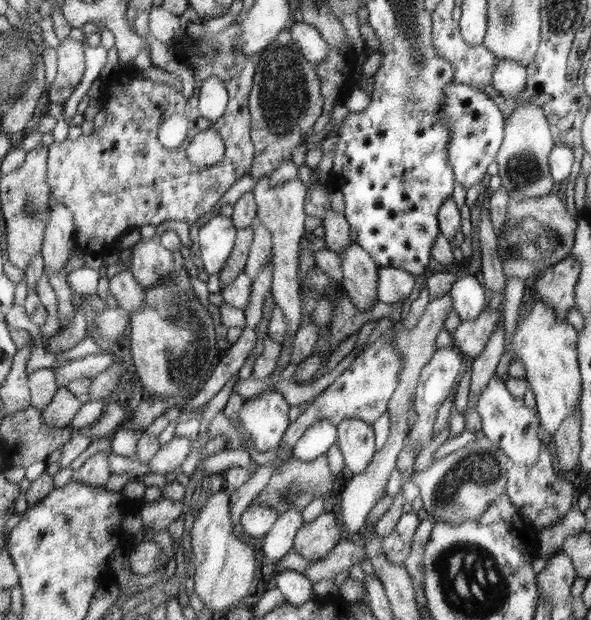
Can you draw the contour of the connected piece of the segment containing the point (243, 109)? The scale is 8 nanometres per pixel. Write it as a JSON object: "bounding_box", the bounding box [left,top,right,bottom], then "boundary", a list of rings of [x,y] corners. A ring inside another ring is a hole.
{"bounding_box":[48,27,257,255],"boundary":[[[226,27],[218,32],[203,32],[199,38],[189,38],[184,35],[177,48],[182,54],[176,55],[184,61],[188,68],[192,68],[196,76],[196,90],[190,99],[182,95],[181,90],[174,89],[164,83],[154,82],[148,78],[134,76],[130,84],[117,83],[117,79],[109,76],[102,86],[102,106],[106,110],[106,120],[98,131],[80,136],[78,140],[65,140],[61,144],[54,142],[49,147],[48,153],[48,181],[52,187],[52,198],[60,200],[73,212],[74,224],[76,225],[75,242],[79,248],[90,253],[102,255],[102,253],[115,249],[118,238],[130,228],[140,228],[146,224],[158,226],[164,220],[183,220],[190,224],[195,223],[200,216],[208,214],[218,200],[224,196],[232,184],[242,176],[250,173],[253,166],[253,158],[256,154],[256,146],[252,140],[252,112],[249,108],[249,95],[253,90],[253,76],[257,67],[257,59],[252,55],[243,53],[235,48],[235,38],[239,33],[233,27]],[[212,38],[218,44],[218,55],[213,63],[202,59],[200,45],[207,39]],[[215,76],[224,82],[228,91],[228,104],[224,114],[213,122],[200,119],[198,114],[198,88],[205,80]],[[174,114],[185,114],[192,127],[189,130],[187,140],[174,150],[167,150],[158,141],[160,125]],[[206,129],[215,130],[222,138],[225,145],[223,159],[214,166],[202,167],[192,164],[186,156],[186,148],[190,146],[192,138]]]}

